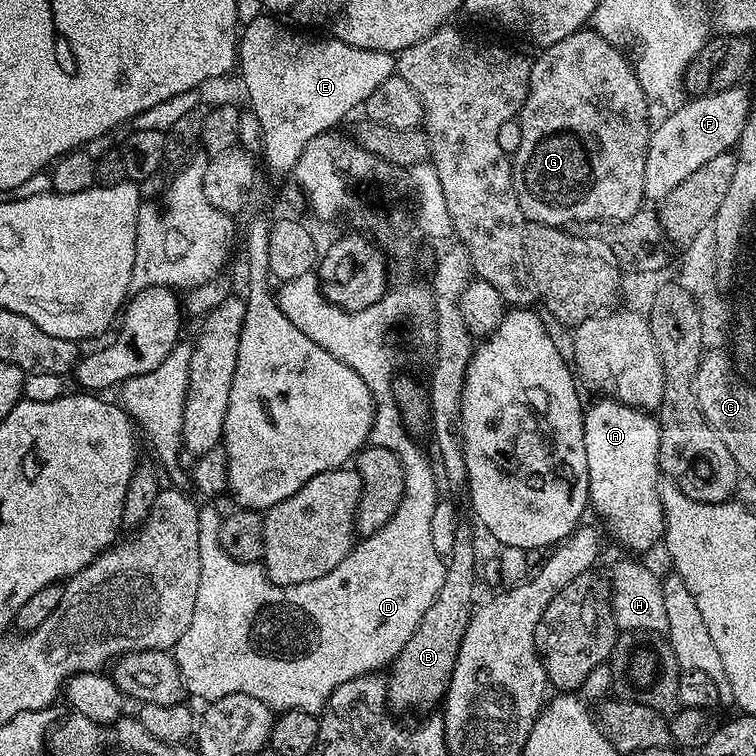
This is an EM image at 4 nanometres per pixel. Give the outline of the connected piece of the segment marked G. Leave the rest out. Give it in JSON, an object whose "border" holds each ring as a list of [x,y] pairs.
{"border":[[[585,26],[580,31],[570,34],[570,38],[562,38],[562,42],[547,45],[541,51],[544,53],[532,60],[528,97],[518,117],[522,140],[515,155],[511,157],[512,185],[525,221],[533,224],[549,224],[552,228],[564,228],[568,223],[581,225],[584,221],[597,216],[627,216],[639,203],[641,167],[645,165],[650,135],[650,123],[648,124],[650,101],[648,93],[642,90],[642,86],[638,82],[635,67],[630,63],[629,57],[627,60],[616,48],[619,47],[613,41],[607,40],[604,36],[592,31],[591,27]]]}

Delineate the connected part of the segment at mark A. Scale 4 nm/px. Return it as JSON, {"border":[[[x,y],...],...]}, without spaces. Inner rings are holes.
{"border":[[[600,398],[597,404],[592,404],[583,409],[584,413],[584,445],[586,446],[586,466],[588,467],[588,498],[591,511],[596,511],[598,515],[608,519],[608,528],[612,531],[612,536],[624,548],[629,548],[629,553],[648,552],[655,544],[659,545],[664,539],[664,507],[660,501],[660,485],[662,483],[662,473],[660,470],[660,459],[658,458],[658,442],[660,441],[660,422],[651,411],[643,408],[632,408],[629,404],[623,404],[621,400],[611,398]]]}

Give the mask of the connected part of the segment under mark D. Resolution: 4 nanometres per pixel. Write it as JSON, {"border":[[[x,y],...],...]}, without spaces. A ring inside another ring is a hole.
{"border":[[[376,404],[370,440],[371,443],[386,446],[386,450],[394,450],[394,454],[398,454],[406,478],[402,502],[398,506],[398,510],[394,510],[394,518],[390,518],[390,522],[386,522],[386,526],[382,526],[382,530],[378,530],[378,534],[363,537],[353,547],[351,554],[342,558],[342,562],[338,566],[334,566],[334,570],[330,570],[330,574],[326,574],[322,578],[314,578],[314,582],[302,582],[284,588],[281,584],[274,583],[259,563],[247,564],[230,558],[230,554],[226,554],[226,550],[222,550],[220,545],[221,513],[218,514],[214,509],[206,508],[206,506],[200,508],[198,514],[198,558],[200,559],[198,602],[194,602],[194,618],[190,618],[190,626],[186,626],[186,634],[182,634],[182,638],[174,649],[178,670],[182,674],[184,687],[189,697],[197,696],[198,699],[204,700],[203,702],[211,702],[218,698],[226,698],[226,694],[250,694],[250,698],[258,698],[262,702],[266,702],[273,710],[286,712],[302,710],[320,714],[323,713],[324,703],[326,708],[332,699],[334,690],[338,690],[338,686],[342,686],[342,682],[350,682],[359,676],[375,673],[379,669],[376,668],[379,664],[387,665],[396,659],[396,655],[404,649],[405,642],[410,639],[416,627],[422,622],[426,610],[430,610],[434,598],[438,598],[438,590],[442,590],[446,571],[445,557],[440,557],[440,552],[436,549],[436,536],[432,533],[432,519],[436,516],[436,504],[438,504],[436,493],[438,476],[432,473],[432,464],[428,461],[427,454],[412,441],[411,435],[413,436],[413,433],[406,427],[404,420],[392,420],[392,416],[386,412],[386,404]]]}

